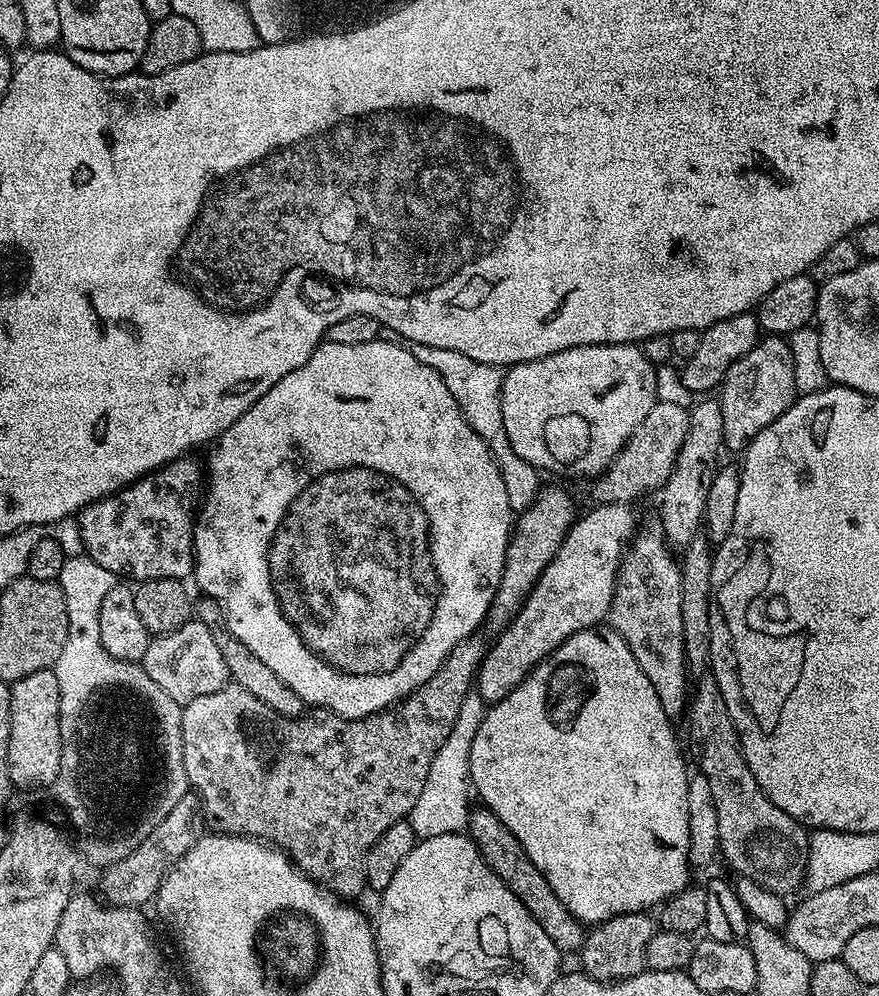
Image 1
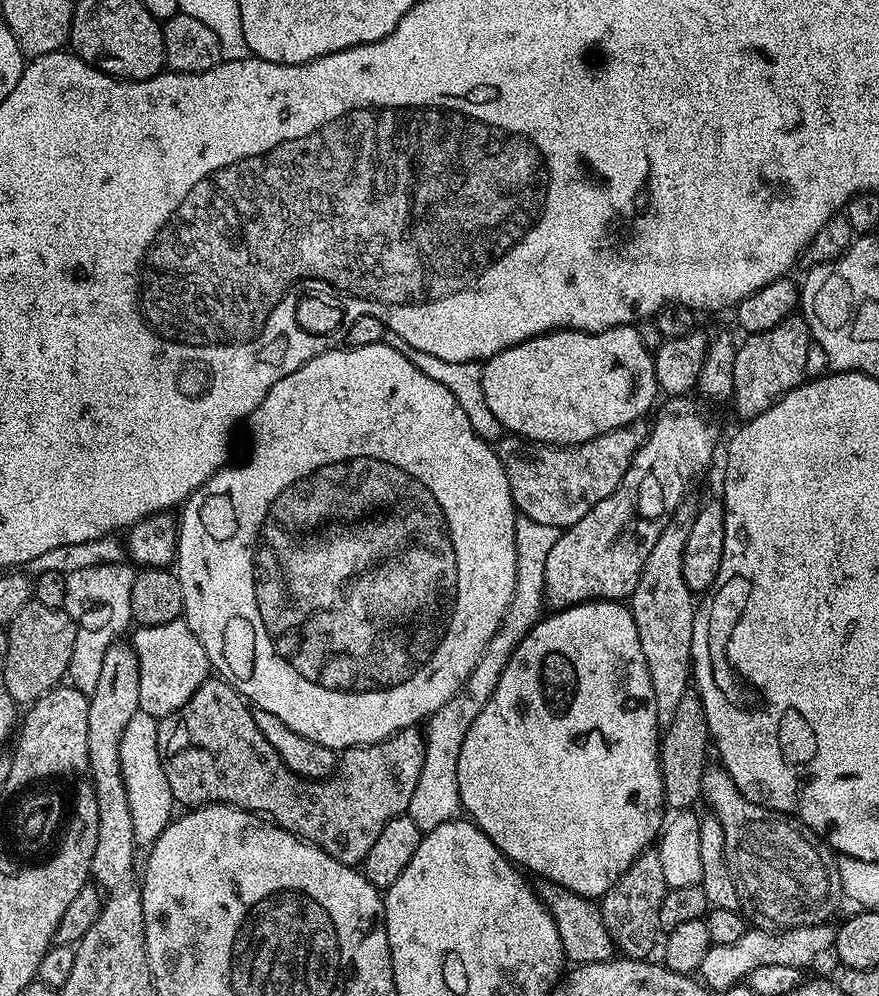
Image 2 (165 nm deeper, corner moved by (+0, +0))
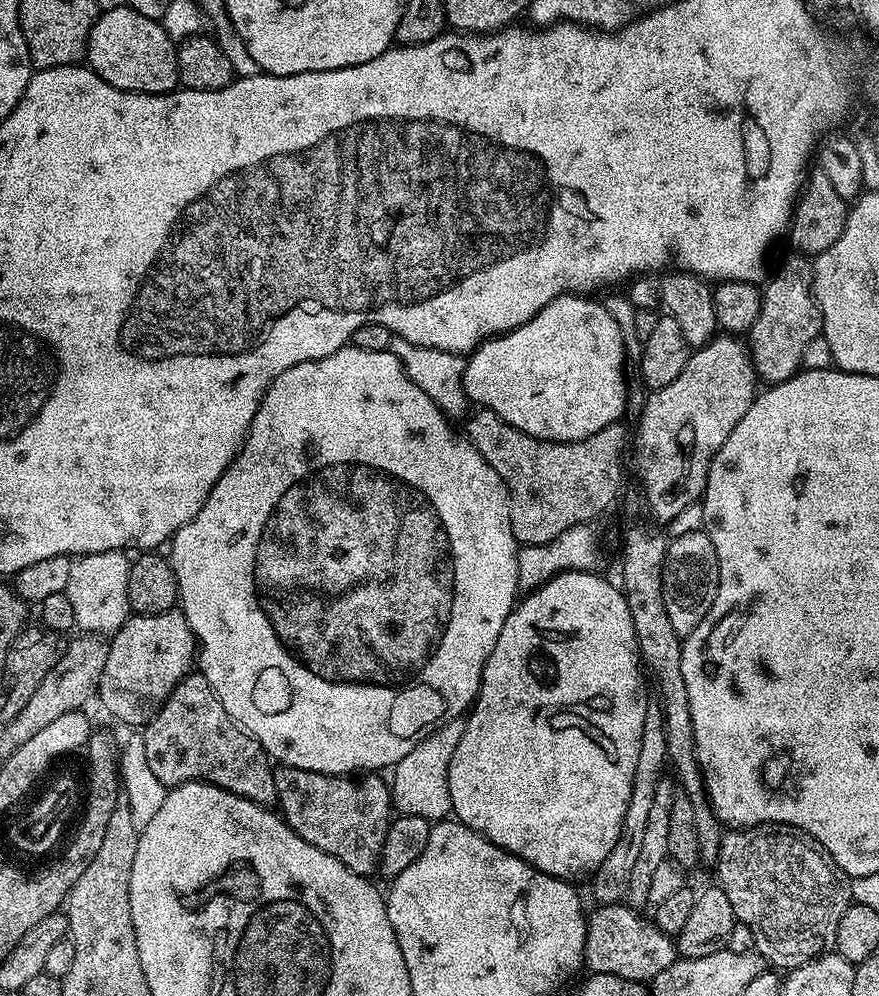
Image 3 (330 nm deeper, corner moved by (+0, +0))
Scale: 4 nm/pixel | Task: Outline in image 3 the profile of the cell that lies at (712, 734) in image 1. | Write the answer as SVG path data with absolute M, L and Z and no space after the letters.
M759 824L753 828L737 828L725 831L721 838L720 852L716 856L714 867L716 867L716 876L720 879L717 880L718 887L724 891L726 898L730 898L730 906L734 906L737 921L750 926L750 930L754 934L756 939L755 951L759 952L765 961L776 970L797 968L802 962L812 960L816 956L821 956L823 952L829 951L836 943L838 922L842 922L842 914L846 914L846 910L854 902L852 899L852 880L840 869L838 862L834 862L834 858L830 858L828 851L810 834L806 834L800 828L793 828L791 824Z

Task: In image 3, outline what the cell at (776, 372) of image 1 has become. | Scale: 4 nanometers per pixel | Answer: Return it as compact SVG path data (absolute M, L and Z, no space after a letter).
M792 254L774 272L767 277L762 288L762 310L758 314L758 322L754 322L752 331L746 336L757 377L768 386L781 384L801 371L803 348L822 332L820 307L816 304L816 295L812 293L812 264L809 257Z

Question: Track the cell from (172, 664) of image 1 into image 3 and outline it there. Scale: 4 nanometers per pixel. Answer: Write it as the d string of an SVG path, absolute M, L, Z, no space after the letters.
M173 610L149 616L129 615L128 621L111 637L106 654L106 670L102 670L100 679L98 701L114 719L124 724L147 725L169 694L180 685L182 678L193 671L197 656L196 635L190 622L186 622L183 611Z

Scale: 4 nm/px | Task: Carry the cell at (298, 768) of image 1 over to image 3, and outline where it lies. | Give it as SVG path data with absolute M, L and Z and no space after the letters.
M184 676L148 721L142 735L150 770L154 770L154 778L165 786L202 780L255 804L272 806L277 803L273 761L263 746L222 706L204 676Z

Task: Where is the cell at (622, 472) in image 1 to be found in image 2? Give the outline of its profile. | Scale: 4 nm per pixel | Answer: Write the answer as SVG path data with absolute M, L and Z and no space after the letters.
M639 419L618 430L610 430L593 440L567 446L543 444L515 434L501 436L495 441L494 447L502 462L502 470L506 470L506 482L510 482L510 494L516 503L517 513L530 518L536 524L554 526L561 530L578 522L578 518L586 518L586 514L590 514L590 510L594 510L594 506L598 506L602 498L610 498L618 482L622 482L622 474L626 474L634 454L644 445L644 439L648 436L649 425L644 423L643 419Z

